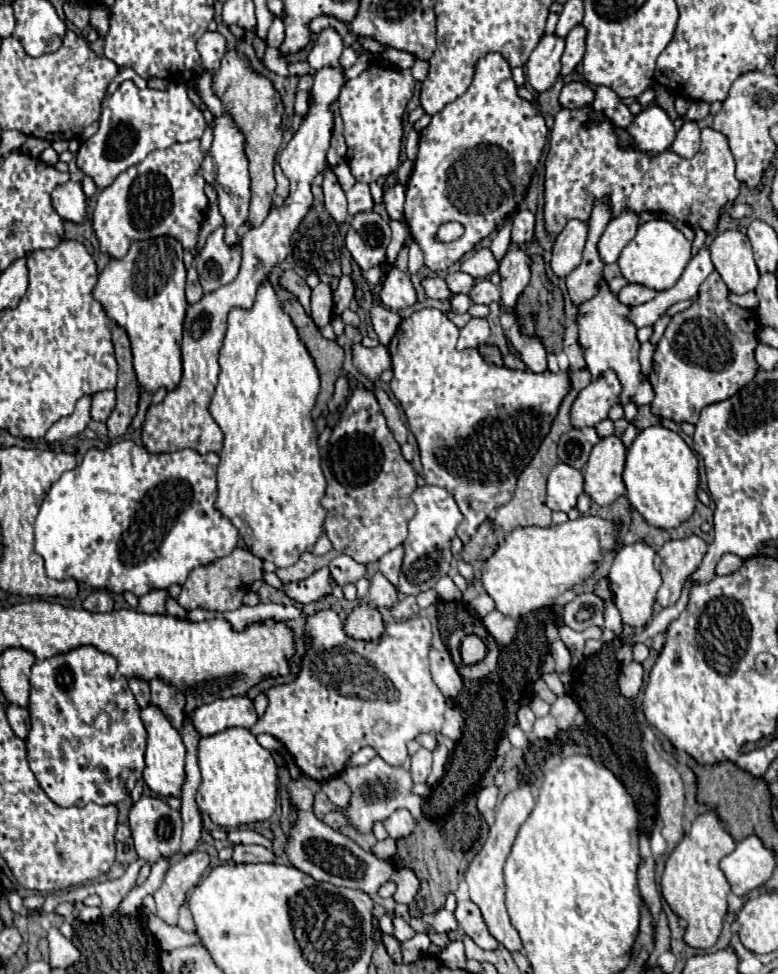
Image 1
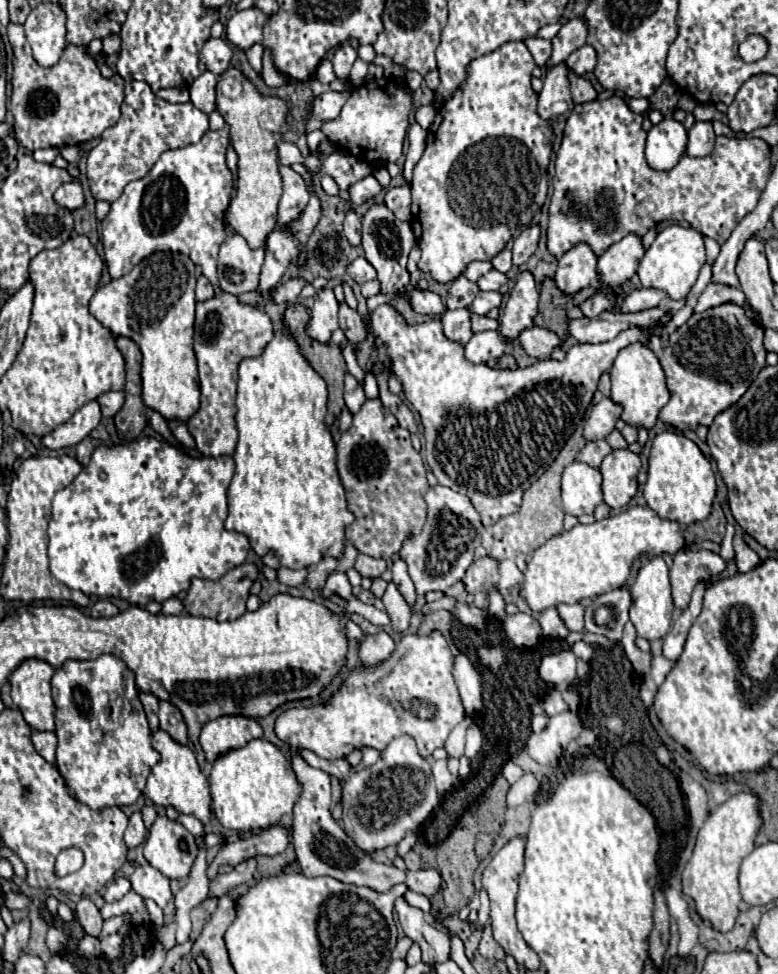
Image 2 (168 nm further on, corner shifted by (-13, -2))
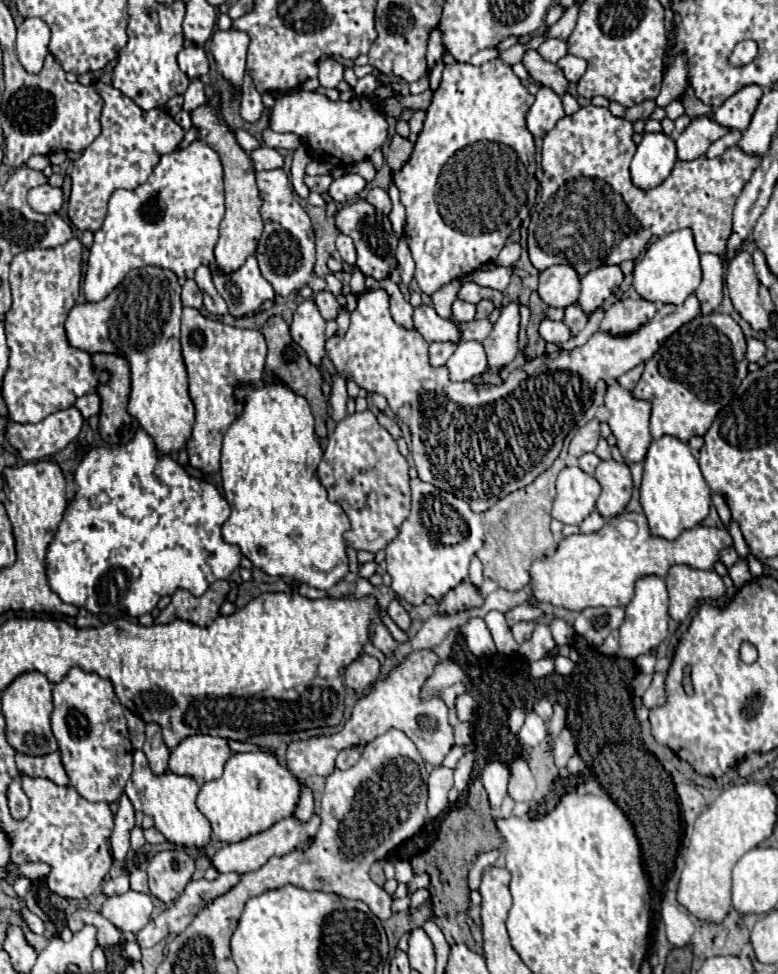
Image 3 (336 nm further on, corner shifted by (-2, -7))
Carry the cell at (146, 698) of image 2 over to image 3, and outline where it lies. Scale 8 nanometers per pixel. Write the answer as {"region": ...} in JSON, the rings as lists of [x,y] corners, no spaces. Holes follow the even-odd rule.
{"region":[[[125,709],[125,717],[127,717],[127,723],[129,723],[129,733],[131,733],[133,747],[141,749],[143,743],[145,743],[145,721],[141,721],[141,717],[137,717],[129,709]]]}

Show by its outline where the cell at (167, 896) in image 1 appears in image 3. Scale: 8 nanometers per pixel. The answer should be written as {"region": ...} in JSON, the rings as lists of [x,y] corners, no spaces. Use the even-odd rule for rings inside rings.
{"region":[[[314,814],[313,819],[309,823],[301,823],[297,821],[295,817],[287,817],[287,819],[281,819],[279,823],[275,823],[271,829],[267,831],[261,831],[253,837],[247,837],[245,841],[239,841],[239,843],[227,843],[223,845],[211,859],[213,867],[219,871],[219,873],[249,873],[249,871],[255,871],[259,869],[261,865],[265,865],[265,861],[269,861],[271,857],[275,855],[287,855],[291,853],[293,849],[299,849],[303,847],[303,843],[307,843],[319,829],[321,819],[318,815]]]}

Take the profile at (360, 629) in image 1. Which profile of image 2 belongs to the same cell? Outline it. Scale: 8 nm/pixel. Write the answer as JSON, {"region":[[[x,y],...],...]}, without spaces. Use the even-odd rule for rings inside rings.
{"region":[[[378,632],[378,634],[368,634],[362,644],[360,644],[360,662],[364,668],[370,668],[370,666],[378,666],[382,664],[384,660],[390,658],[390,654],[394,652],[396,644],[394,640],[386,634],[386,632]]]}

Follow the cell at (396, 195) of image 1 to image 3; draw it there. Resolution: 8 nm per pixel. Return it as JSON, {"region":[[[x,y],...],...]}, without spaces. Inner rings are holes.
{"region":[[[371,189],[369,191],[369,195],[367,195],[367,201],[373,205],[373,207],[377,207],[379,211],[383,211],[385,215],[389,215],[391,213],[391,199],[389,199],[389,195],[387,195],[387,191],[383,191],[383,189]]]}

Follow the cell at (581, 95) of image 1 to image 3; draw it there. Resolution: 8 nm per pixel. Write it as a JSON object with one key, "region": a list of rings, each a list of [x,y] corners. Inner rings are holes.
{"region":[[[527,51],[523,55],[523,65],[527,67],[529,75],[545,85],[545,87],[551,87],[557,95],[565,95],[567,89],[569,89],[569,81],[565,79],[565,75],[561,73],[561,69],[555,65],[555,63],[549,63],[549,61],[543,61],[541,55],[537,51]]]}

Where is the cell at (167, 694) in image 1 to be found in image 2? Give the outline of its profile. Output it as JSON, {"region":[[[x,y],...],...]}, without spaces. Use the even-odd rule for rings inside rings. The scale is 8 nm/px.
{"region":[[[160,702],[160,728],[172,736],[172,740],[176,740],[178,744],[186,744],[188,742],[188,732],[186,732],[186,724],[180,716],[180,710],[174,704],[164,704]]]}

